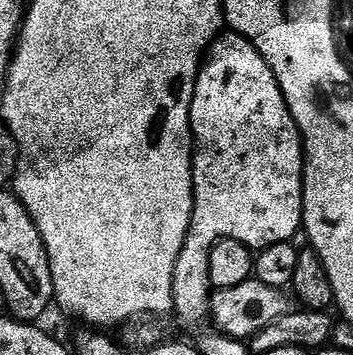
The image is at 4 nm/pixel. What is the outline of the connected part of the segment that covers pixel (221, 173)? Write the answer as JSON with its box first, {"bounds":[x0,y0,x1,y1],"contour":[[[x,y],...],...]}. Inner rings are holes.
{"bounds":[172,31,304,325],"contour":[[[233,31],[223,32],[215,37],[214,42],[202,62],[202,67],[198,71],[196,79],[196,91],[192,99],[192,111],[190,112],[190,134],[194,137],[194,210],[190,220],[190,230],[184,239],[184,247],[180,247],[180,255],[176,259],[176,271],[172,271],[172,302],[173,316],[178,316],[186,325],[198,325],[202,320],[207,320],[210,311],[209,300],[202,301],[202,285],[208,282],[208,255],[210,248],[218,241],[224,239],[236,239],[236,243],[244,243],[251,249],[257,251],[267,249],[276,243],[285,241],[293,242],[294,236],[299,236],[302,229],[302,166],[304,164],[304,154],[302,152],[302,136],[296,127],[296,123],[290,114],[288,103],[278,86],[278,80],[273,71],[270,70],[269,63],[252,47],[252,43],[247,37]]]}

